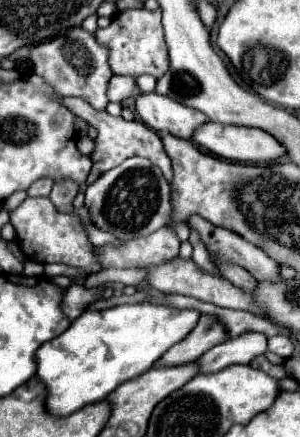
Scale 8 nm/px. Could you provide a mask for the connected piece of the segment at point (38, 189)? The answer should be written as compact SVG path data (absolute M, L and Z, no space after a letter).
M44 176L44 178L36 180L34 186L28 188L28 196L48 196L50 190L52 190L52 184L54 184L54 182L50 182L50 180L52 180L50 176Z

